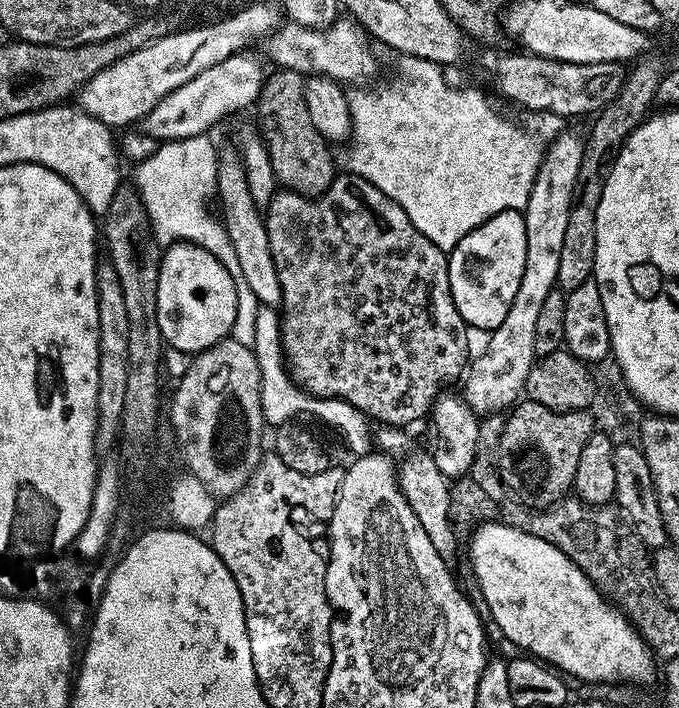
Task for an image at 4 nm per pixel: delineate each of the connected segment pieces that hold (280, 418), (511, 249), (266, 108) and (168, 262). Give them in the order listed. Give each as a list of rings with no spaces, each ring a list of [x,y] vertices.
[[[261,306],[258,310],[258,331],[256,336],[255,354],[261,371],[261,394],[264,418],[269,425],[283,426],[300,418],[303,412],[321,418],[330,427],[342,432],[350,450],[355,457],[368,456],[374,448],[374,432],[370,430],[371,423],[367,416],[358,411],[353,404],[344,400],[322,399],[312,396],[300,388],[292,380],[284,359],[284,335],[282,333],[282,316],[275,308]]]
[[[503,212],[494,218],[490,218],[478,230],[474,230],[466,238],[462,238],[462,242],[448,257],[448,265],[450,266],[450,290],[454,294],[454,306],[458,306],[458,314],[462,314],[462,318],[468,323],[469,329],[485,334],[496,332],[502,326],[502,322],[506,322],[506,314],[510,314],[510,310],[514,306],[514,298],[518,298],[518,289],[522,286],[522,274],[526,274],[526,222],[524,221],[523,212]]]
[[[291,70],[277,71],[277,76],[267,77],[264,89],[254,113],[260,119],[258,135],[264,141],[266,150],[270,154],[270,162],[274,166],[276,183],[281,189],[297,192],[299,196],[321,196],[330,190],[332,184],[337,183],[338,171],[336,172],[336,160],[332,157],[329,141],[314,126],[314,118],[310,118],[310,106],[306,106],[306,90],[308,80],[301,73]]]
[[[181,242],[167,249],[159,261],[158,318],[164,343],[169,349],[199,354],[208,352],[232,335],[234,318],[238,318],[238,290],[234,278],[204,248]]]

